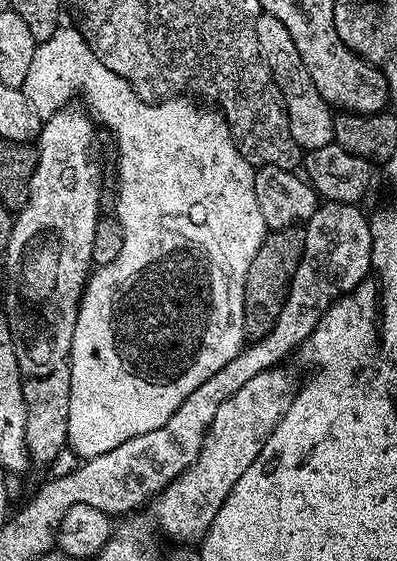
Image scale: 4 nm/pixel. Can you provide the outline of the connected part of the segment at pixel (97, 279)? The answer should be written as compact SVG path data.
M57 31L48 41L37 44L34 51L34 59L30 62L30 71L26 71L26 79L23 83L26 99L38 111L42 119L52 116L58 109L65 108L68 101L75 93L84 96L83 104L90 110L91 116L97 122L100 121L108 128L107 132L116 139L116 152L120 154L120 198L116 204L114 216L122 223L124 238L122 239L122 251L118 251L118 259L114 263L106 263L99 266L89 276L88 283L84 287L84 295L80 299L80 310L78 319L74 323L74 339L72 340L72 362L70 363L70 415L68 416L68 445L71 452L77 458L87 459L106 455L106 451L114 451L118 443L126 443L134 435L146 435L146 431L158 431L174 411L214 371L226 367L230 359L234 359L246 345L246 334L244 332L244 280L248 274L250 263L254 263L254 255L258 255L258 247L262 247L265 237L270 230L268 224L262 219L262 211L258 208L258 198L254 196L254 175L256 169L238 151L238 147L232 138L232 132L224 120L223 113L215 108L203 109L195 105L195 100L187 96L171 98L167 101L143 101L141 97L132 90L132 84L110 71L96 54L91 52L87 44L80 45L73 55L72 69L64 69L64 61L56 57L64 49L63 32Z

